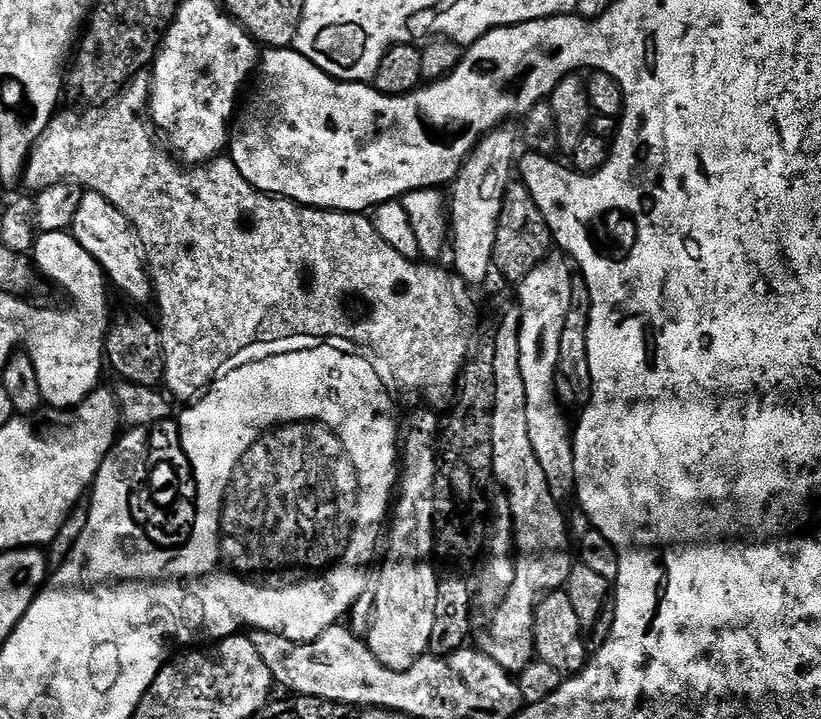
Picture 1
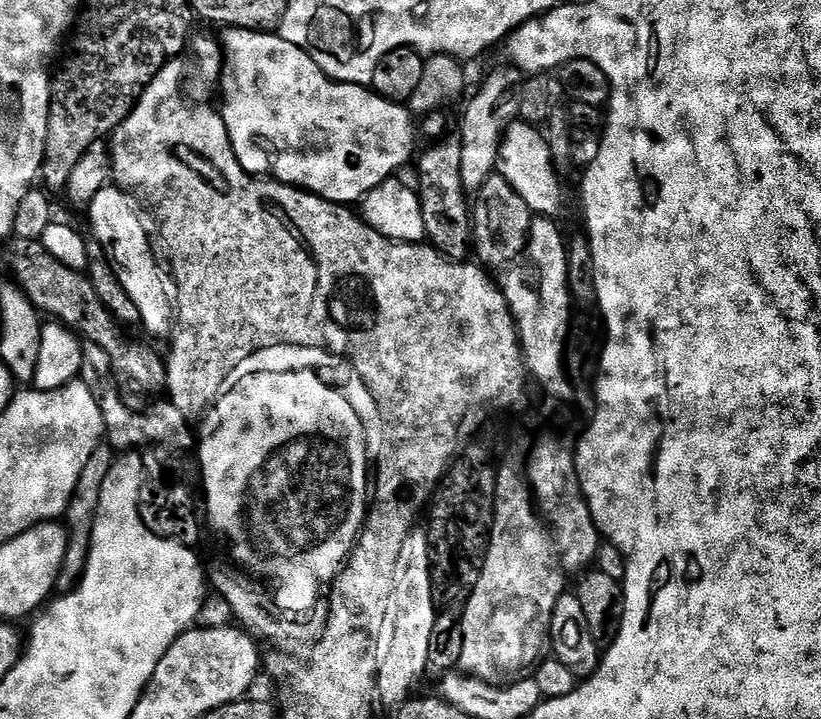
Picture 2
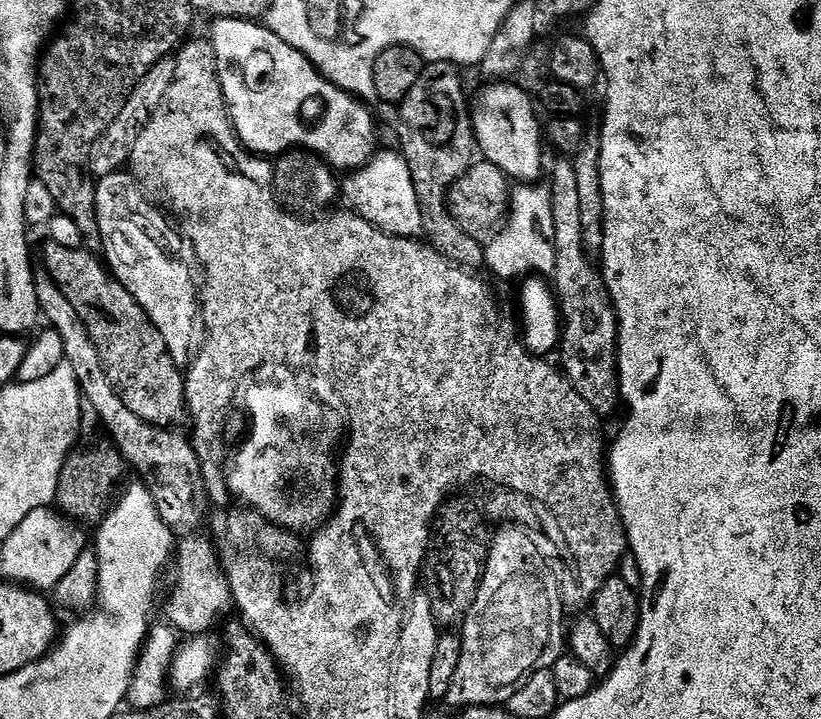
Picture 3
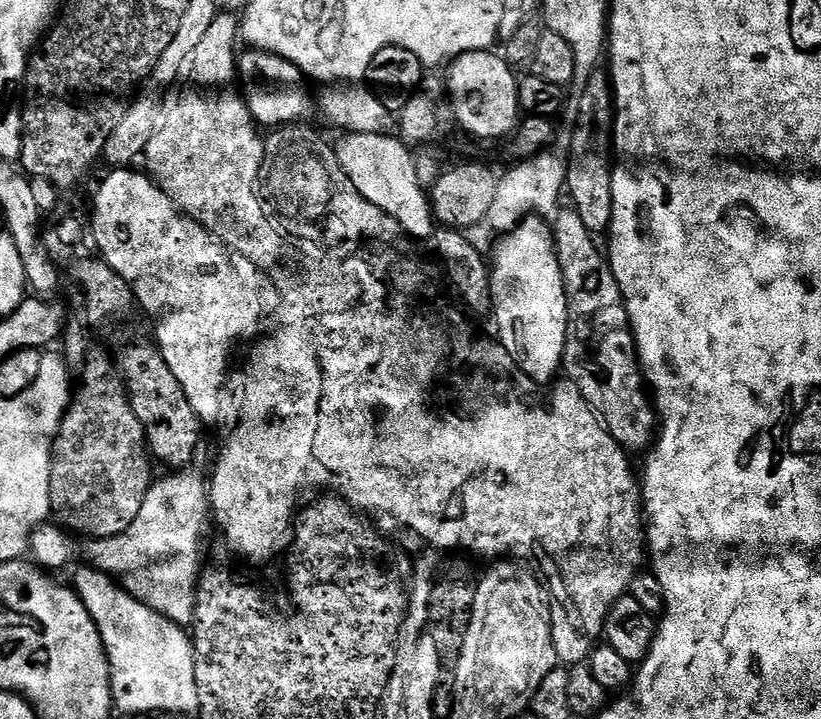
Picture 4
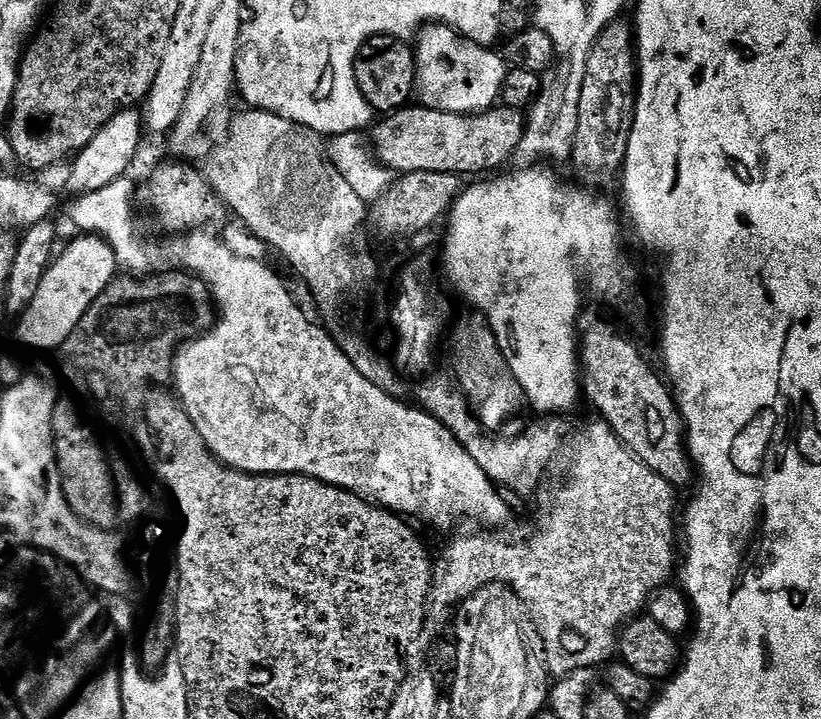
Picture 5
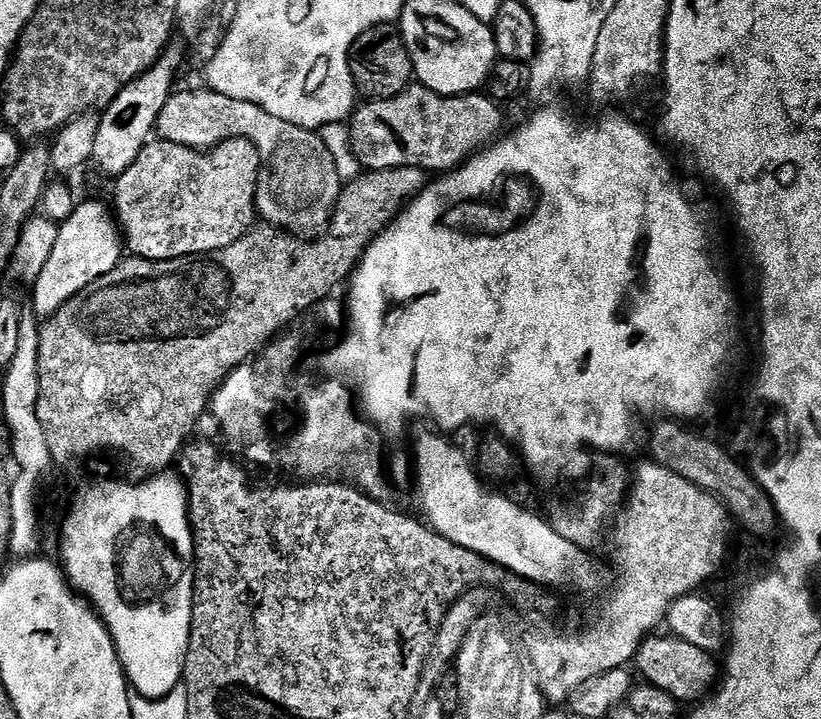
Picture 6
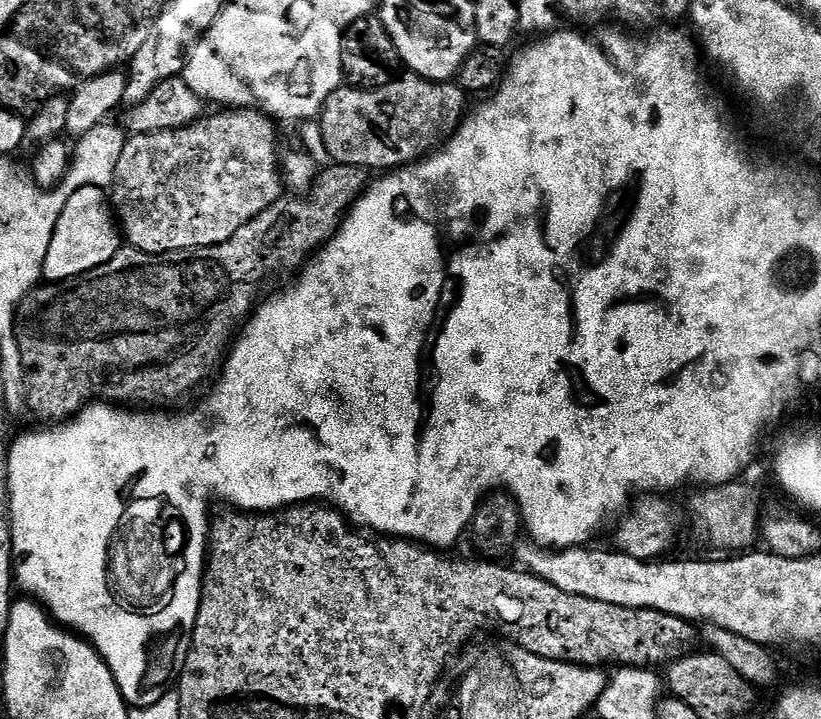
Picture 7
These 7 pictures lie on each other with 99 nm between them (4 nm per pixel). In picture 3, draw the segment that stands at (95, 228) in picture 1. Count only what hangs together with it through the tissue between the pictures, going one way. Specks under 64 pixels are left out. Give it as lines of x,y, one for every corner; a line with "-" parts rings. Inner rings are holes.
113,175
96,184
96,221
102,234
103,259
120,285
135,296
152,325
164,335
167,352
175,364
187,367
204,334
202,304
198,302
192,274
184,263
164,254
159,242
152,240
144,229
143,214
132,208
140,200
141,189
120,179

